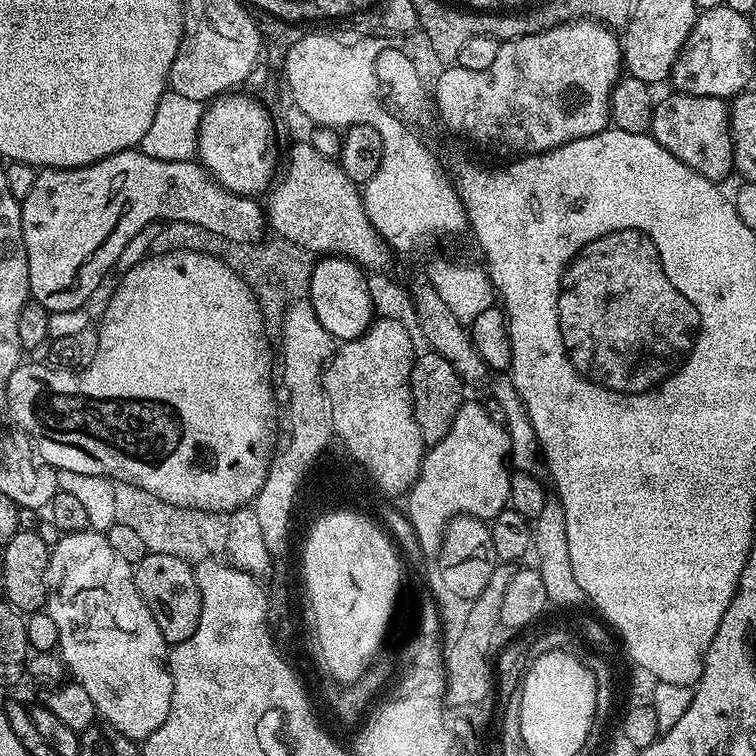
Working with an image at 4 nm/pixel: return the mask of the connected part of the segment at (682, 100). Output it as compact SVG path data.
M685 92L671 94L665 100L657 99L652 110L652 126L650 135L678 162L690 166L702 178L713 182L721 182L729 175L733 175L732 167L732 135L730 134L730 122L728 121L729 105L719 96L691 96Z

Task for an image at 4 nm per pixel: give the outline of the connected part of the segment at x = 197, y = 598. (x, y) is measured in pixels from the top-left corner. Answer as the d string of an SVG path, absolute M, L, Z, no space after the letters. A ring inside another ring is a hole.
M149 552L134 566L138 594L150 608L158 629L168 646L186 642L194 630L198 630L198 618L202 614L202 594L196 585L196 574L185 568L185 563L174 554Z

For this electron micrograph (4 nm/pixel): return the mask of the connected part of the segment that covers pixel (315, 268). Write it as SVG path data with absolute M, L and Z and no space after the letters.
M320 256L313 263L306 297L314 306L314 314L318 314L318 322L326 326L333 341L353 340L371 328L374 311L367 280L365 269L347 256Z

